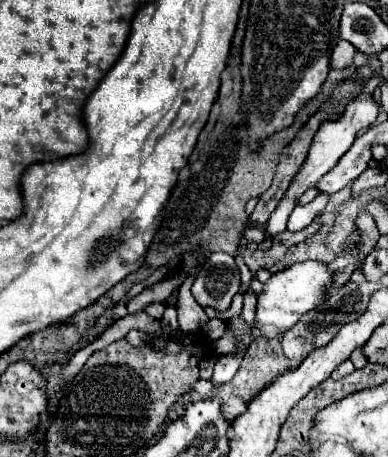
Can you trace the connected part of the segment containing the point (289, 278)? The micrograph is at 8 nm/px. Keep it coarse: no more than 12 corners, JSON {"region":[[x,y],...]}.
{"region":[[303,261],[257,297],[263,337],[291,329],[327,299],[335,271]]}

